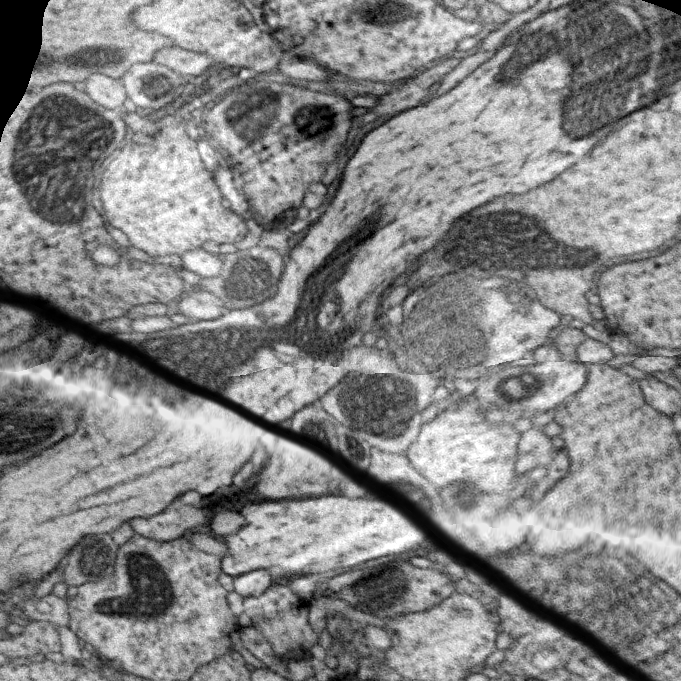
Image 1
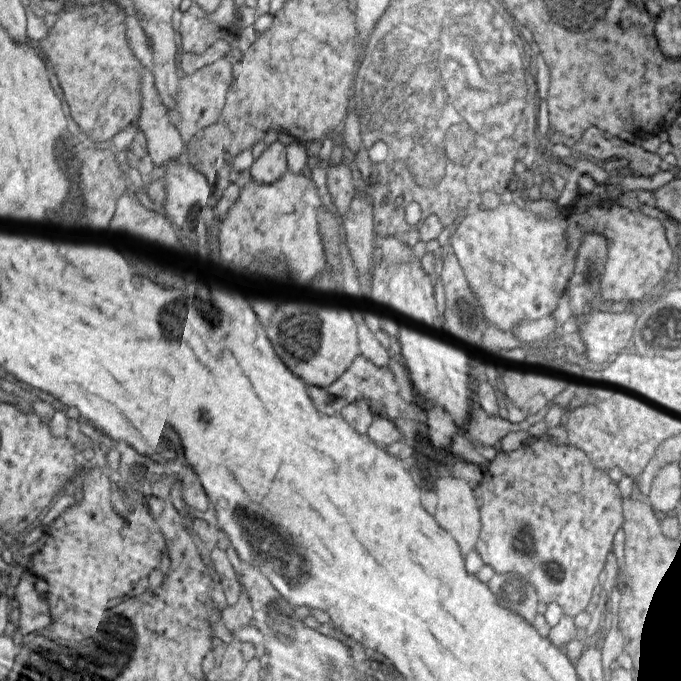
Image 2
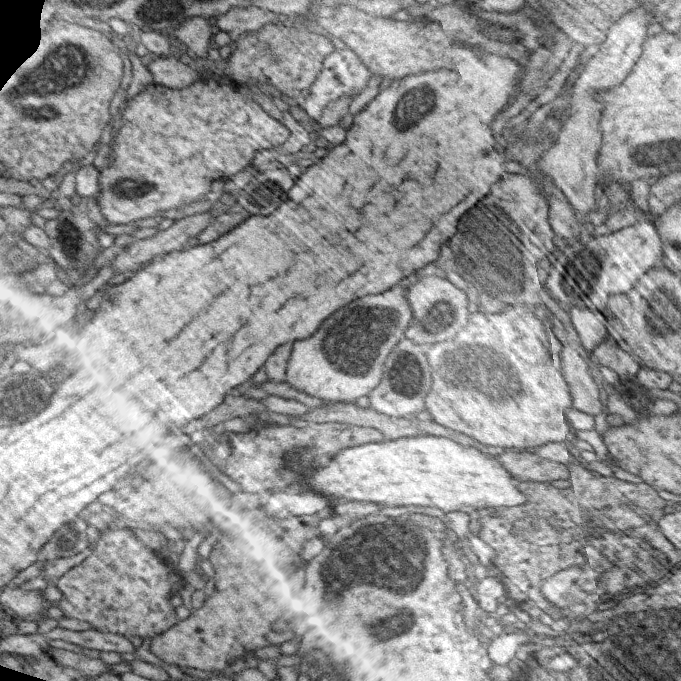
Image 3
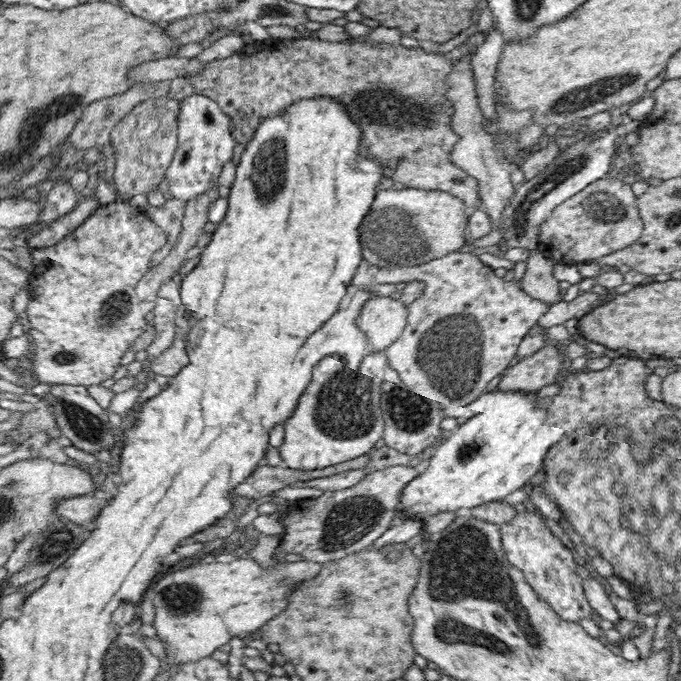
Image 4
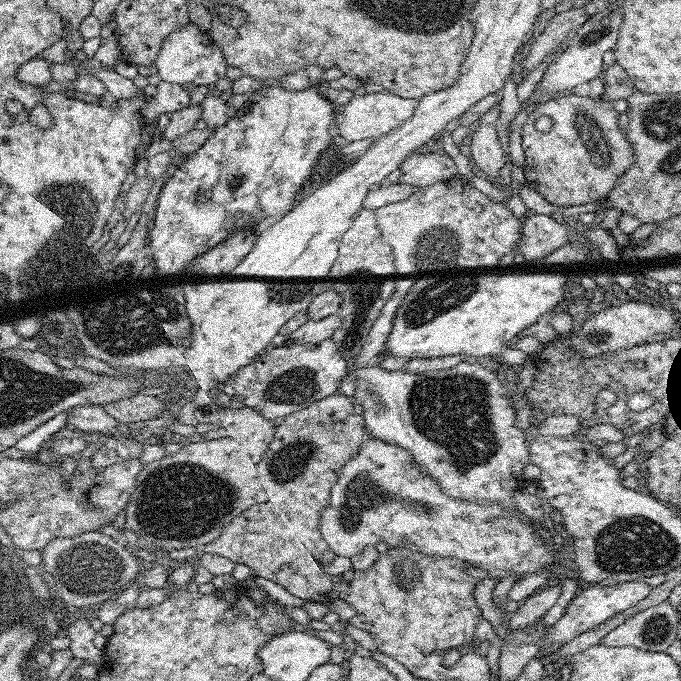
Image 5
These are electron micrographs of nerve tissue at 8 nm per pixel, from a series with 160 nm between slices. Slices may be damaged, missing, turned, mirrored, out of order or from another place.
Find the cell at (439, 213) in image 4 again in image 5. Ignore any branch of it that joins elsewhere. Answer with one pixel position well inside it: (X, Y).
(370, 116)

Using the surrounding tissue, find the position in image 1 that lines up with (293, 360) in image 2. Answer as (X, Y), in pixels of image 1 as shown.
(307, 420)

